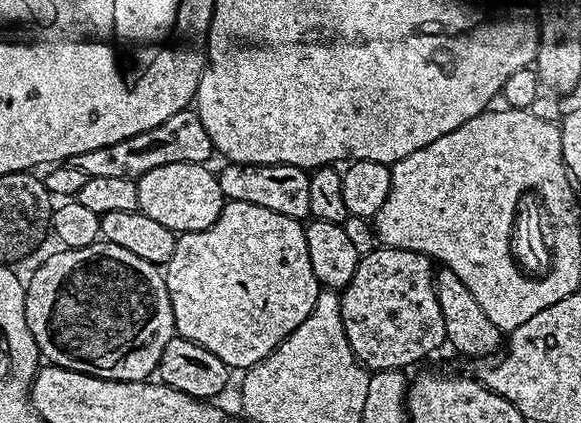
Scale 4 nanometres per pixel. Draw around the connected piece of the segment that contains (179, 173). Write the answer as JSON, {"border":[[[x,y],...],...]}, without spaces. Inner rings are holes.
{"border":[[[167,163],[163,167],[155,167],[155,171],[147,171],[147,175],[136,178],[138,210],[178,235],[211,227],[211,223],[219,219],[226,200],[223,191],[219,191],[217,173],[209,167],[205,163]]]}

